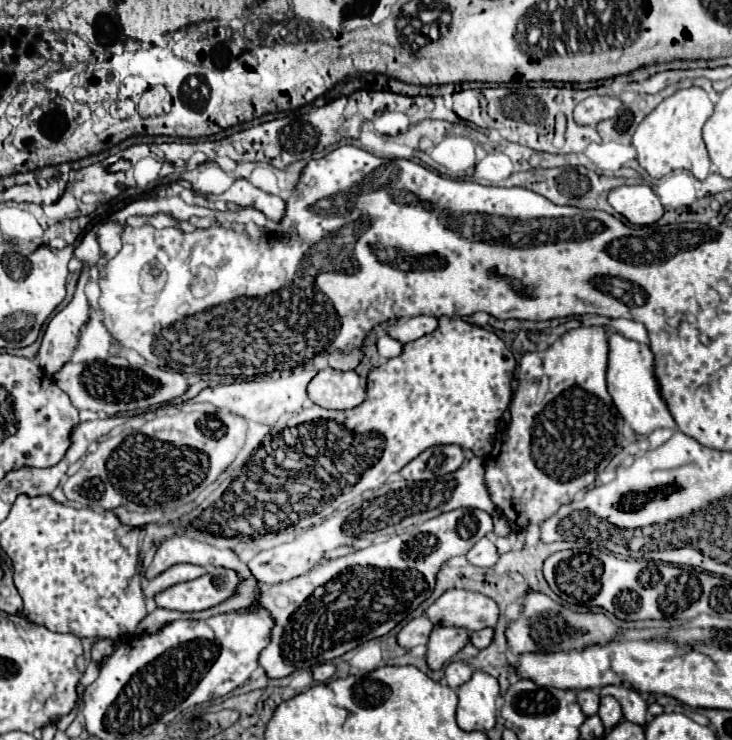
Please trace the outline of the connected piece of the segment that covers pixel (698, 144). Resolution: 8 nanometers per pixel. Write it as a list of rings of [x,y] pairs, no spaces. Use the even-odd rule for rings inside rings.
[[[701,88],[679,90],[673,96],[665,98],[635,130],[633,146],[637,150],[639,166],[651,178],[663,178],[673,170],[689,170],[695,178],[705,180],[711,172],[711,162],[701,138],[701,128],[711,118],[715,104]]]

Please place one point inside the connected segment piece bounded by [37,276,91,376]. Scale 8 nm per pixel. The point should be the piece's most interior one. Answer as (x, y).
(61, 338)

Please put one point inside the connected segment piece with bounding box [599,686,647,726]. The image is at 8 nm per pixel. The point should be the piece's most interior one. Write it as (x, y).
(634, 707)

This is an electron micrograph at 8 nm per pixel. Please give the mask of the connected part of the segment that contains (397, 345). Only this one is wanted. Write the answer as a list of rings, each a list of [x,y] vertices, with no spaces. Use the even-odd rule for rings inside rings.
[[[383,336],[377,340],[377,350],[379,350],[379,356],[383,356],[383,358],[395,358],[403,352],[403,344],[399,340]]]

